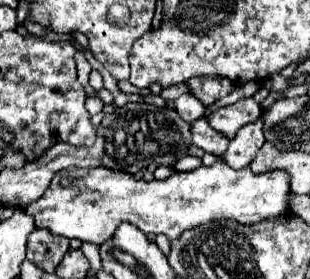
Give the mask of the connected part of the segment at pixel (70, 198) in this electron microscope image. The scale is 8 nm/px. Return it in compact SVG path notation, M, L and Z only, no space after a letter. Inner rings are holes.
M216 162L214 166L200 166L200 168L190 170L190 172L178 172L176 170L166 180L146 182L146 180L136 180L128 172L108 170L108 168L100 166L100 168L88 168L88 170L70 168L66 172L56 174L52 184L48 186L46 194L40 200L28 204L24 210L34 216L36 228L48 228L56 236L66 236L70 240L80 238L82 242L94 242L100 246L102 242L106 242L114 234L114 230L122 222L134 224L146 236L164 234L164 236L168 236L168 240L174 240L186 228L194 228L196 224L222 220L222 218L226 218L226 220L232 218L232 220L238 220L242 224L258 224L258 222L268 220L268 218L284 216L290 210L290 206L288 206L290 196L292 196L292 190L288 190L288 172L284 172L284 170L254 174L250 168L234 170L226 162ZM62 178L72 178L74 184L68 188L62 188L60 186Z

